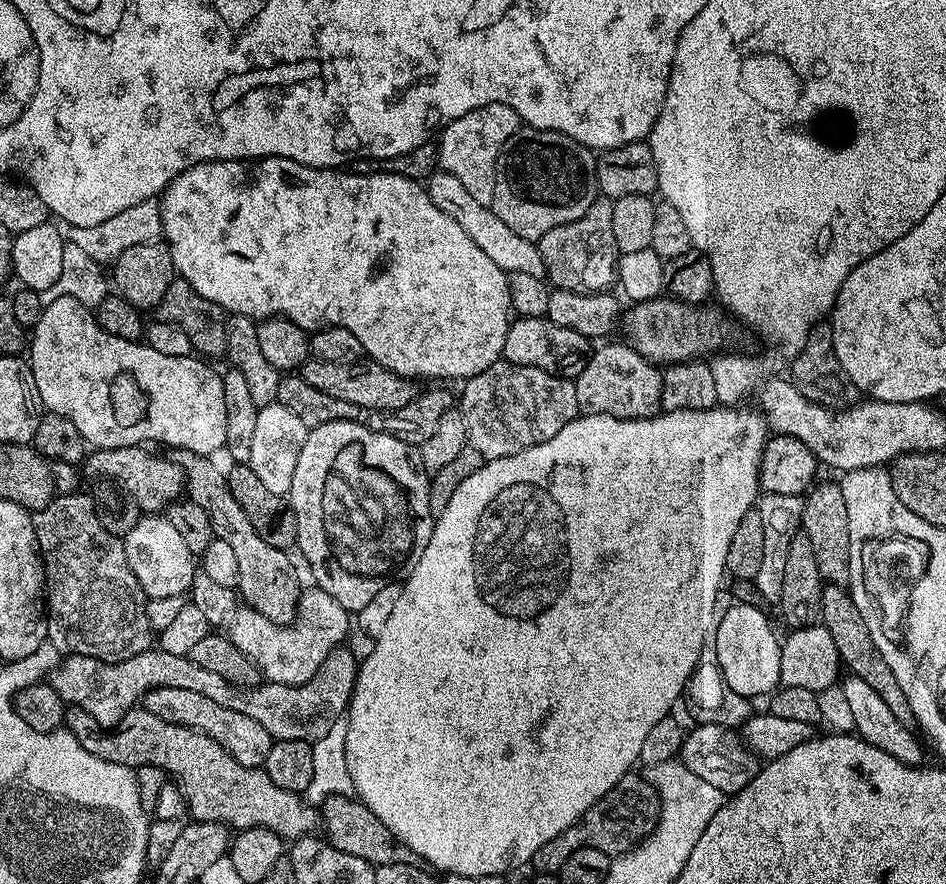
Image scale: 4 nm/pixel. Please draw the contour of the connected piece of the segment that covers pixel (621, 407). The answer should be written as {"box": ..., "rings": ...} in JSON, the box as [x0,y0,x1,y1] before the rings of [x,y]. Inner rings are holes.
{"box":[574,342,664,420],"rings":[[[612,342],[601,343],[604,345],[589,355],[584,369],[574,377],[581,413],[590,416],[606,414],[623,420],[641,420],[657,415],[662,408],[660,399],[664,378],[661,369],[639,356],[627,342],[608,343]]]}

